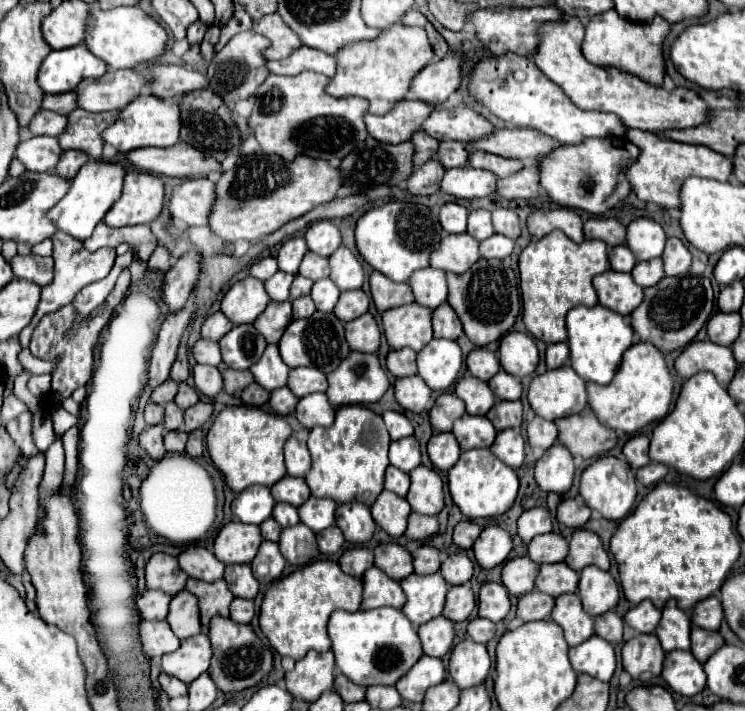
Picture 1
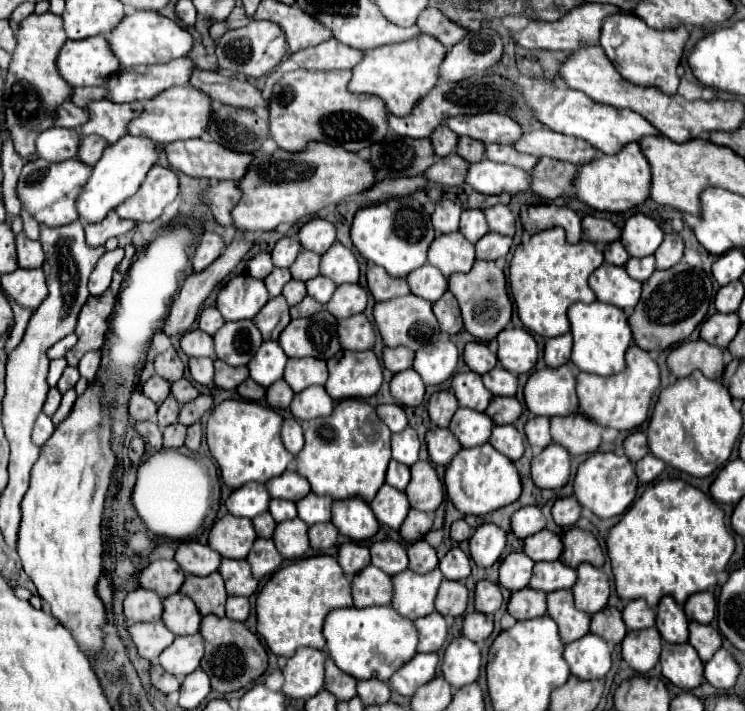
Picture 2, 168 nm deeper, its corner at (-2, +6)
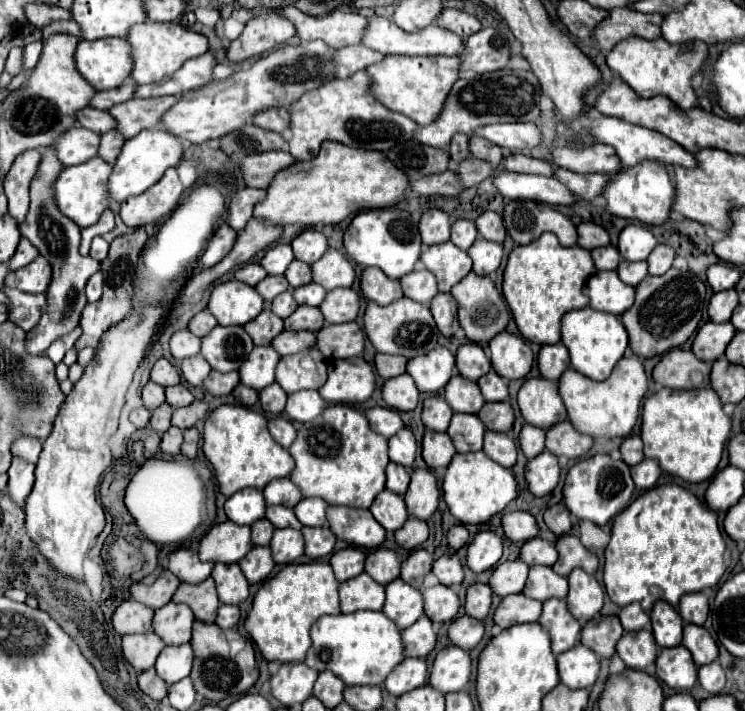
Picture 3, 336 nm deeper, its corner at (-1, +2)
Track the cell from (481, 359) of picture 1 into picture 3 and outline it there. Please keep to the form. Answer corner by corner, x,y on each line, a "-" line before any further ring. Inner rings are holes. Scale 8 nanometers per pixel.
465,344
457,350
457,370
467,380
477,380
491,370
491,362
479,344

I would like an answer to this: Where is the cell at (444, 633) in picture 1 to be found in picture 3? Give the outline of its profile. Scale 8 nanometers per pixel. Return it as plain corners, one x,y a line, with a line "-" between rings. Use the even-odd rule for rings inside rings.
421,616
413,626
401,630
405,656
425,658
435,648
435,630
433,622
427,616

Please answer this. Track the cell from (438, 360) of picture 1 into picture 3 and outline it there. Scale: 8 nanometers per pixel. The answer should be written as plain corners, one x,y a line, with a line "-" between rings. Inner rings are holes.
443,346
407,362
407,374
413,376
419,392
439,392
453,376
453,368
455,356

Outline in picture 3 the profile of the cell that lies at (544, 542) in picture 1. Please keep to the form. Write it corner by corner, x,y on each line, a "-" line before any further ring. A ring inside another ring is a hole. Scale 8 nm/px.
533,538
521,546
519,558
529,566
533,566
533,564
553,566
553,562
557,560
557,550
555,550
553,542
547,542
543,538

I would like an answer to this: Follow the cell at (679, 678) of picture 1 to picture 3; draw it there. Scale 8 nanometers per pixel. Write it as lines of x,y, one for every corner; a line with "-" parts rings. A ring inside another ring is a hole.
675,646
671,650
661,648
655,664
657,664
657,678
675,690
689,690
697,682
697,666
693,664
693,658
685,646

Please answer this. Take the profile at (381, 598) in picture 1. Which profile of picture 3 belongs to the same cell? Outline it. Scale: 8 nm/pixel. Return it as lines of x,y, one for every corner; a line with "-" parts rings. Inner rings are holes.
363,572
349,582
339,584
339,602
343,614
357,610
383,610
385,588

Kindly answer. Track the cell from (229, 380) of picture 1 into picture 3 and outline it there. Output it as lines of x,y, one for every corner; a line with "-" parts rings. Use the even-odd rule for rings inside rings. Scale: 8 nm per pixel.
211,372
205,382
203,382
203,388
213,394
213,396
227,396
233,392
233,388
239,384
239,372
227,372
227,374
221,374
221,372

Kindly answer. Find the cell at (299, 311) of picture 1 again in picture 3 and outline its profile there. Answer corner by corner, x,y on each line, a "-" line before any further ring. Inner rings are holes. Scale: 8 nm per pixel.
299,306
287,320
285,320
285,330
311,330
317,332
323,326
323,314
319,308
311,306

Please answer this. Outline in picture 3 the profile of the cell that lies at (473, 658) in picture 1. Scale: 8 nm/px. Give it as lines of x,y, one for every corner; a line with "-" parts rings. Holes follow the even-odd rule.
447,646
443,648
431,666
429,684
435,686
435,690
449,694
459,692
467,686
471,676
471,658
469,654
459,646

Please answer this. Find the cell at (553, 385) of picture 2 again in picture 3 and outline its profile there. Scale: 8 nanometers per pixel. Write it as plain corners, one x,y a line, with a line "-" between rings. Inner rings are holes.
543,378
525,380
517,394
517,404
523,418
531,426
539,426
543,430
567,418
567,410
557,392
557,384

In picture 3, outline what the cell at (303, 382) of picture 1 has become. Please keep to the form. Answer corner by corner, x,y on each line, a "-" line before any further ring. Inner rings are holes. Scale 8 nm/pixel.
319,348
303,350
303,354
281,356
277,366
277,382
287,394
299,390
319,390
327,382
327,362

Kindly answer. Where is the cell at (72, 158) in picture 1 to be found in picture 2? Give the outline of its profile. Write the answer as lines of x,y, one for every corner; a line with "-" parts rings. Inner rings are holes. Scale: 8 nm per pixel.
84,136
80,140
80,148
78,148
78,160
88,164
88,166
94,166
98,162
98,158
102,156
102,150
108,146
108,142
100,136

